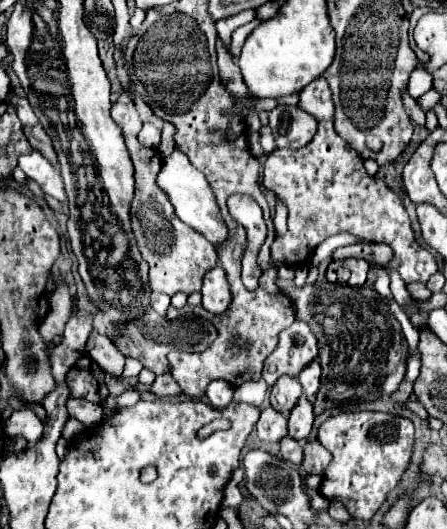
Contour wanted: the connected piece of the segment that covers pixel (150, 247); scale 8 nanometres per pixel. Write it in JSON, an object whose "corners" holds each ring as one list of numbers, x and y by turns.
{"corners":[[123,92,117,104,111,108,113,120,123,128,123,138,127,144,127,150,131,154,131,160,135,164,135,180,137,180,137,192,133,198,131,208,131,220,133,220,133,234,137,236,137,246,141,256,149,262,149,286,155,292,165,292,173,296,175,292,201,292,203,276,217,266,217,252,205,236,189,228,185,222,181,222,161,188,155,184,155,176,161,170,161,156,157,150,145,148,137,142,137,134,143,126,141,116,137,108,133,106,131,98]]}

